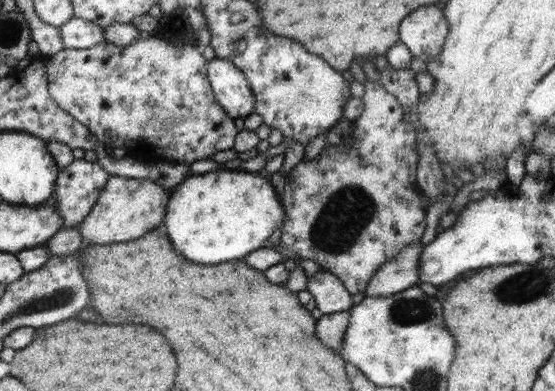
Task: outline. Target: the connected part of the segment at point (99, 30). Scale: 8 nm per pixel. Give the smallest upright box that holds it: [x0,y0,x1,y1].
[59,17,105,50]

